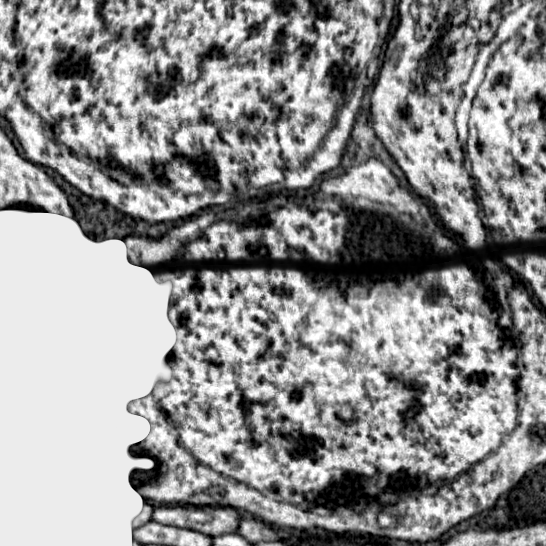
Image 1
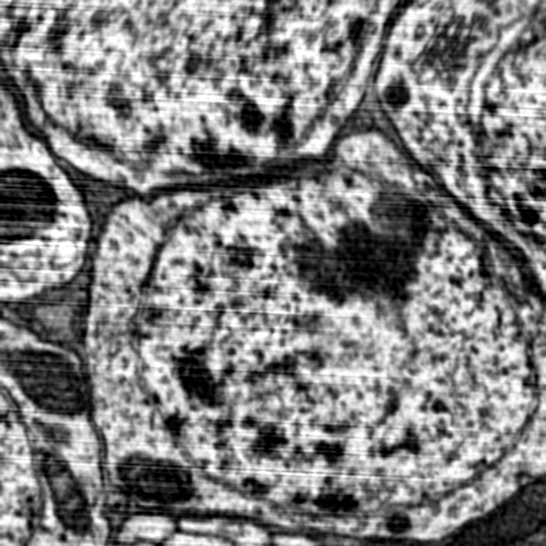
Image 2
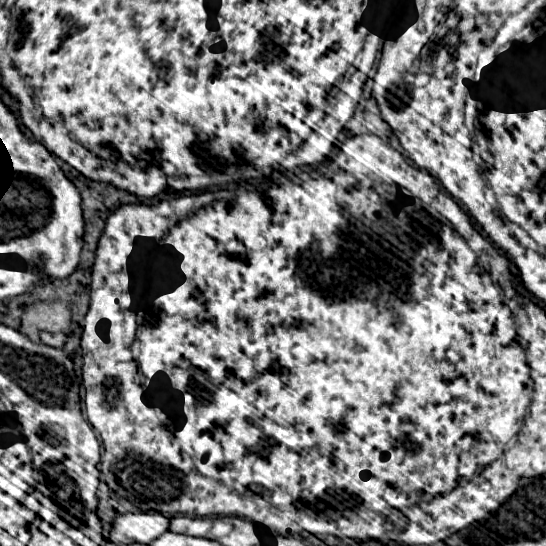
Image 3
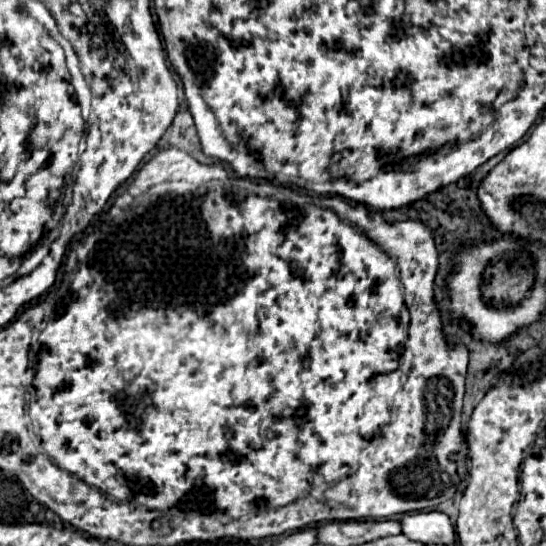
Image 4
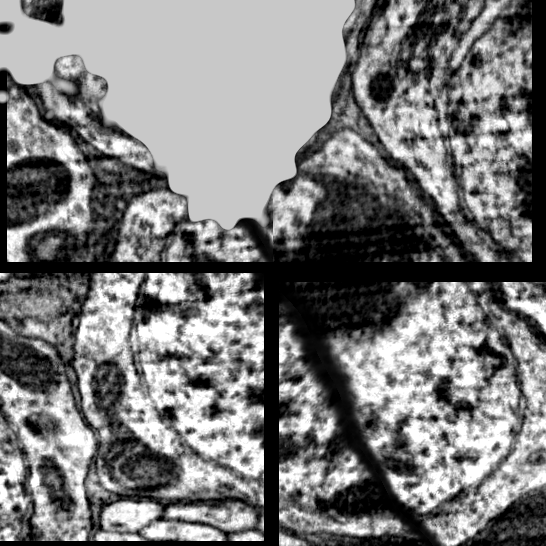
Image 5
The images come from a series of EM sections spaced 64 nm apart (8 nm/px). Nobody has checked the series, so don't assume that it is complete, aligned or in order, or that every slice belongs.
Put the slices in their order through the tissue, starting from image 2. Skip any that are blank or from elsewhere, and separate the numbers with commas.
2, 3, 5, 1, 4

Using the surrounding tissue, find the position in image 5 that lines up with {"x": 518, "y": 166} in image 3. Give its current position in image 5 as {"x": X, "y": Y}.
{"x": 492, "y": 162}

